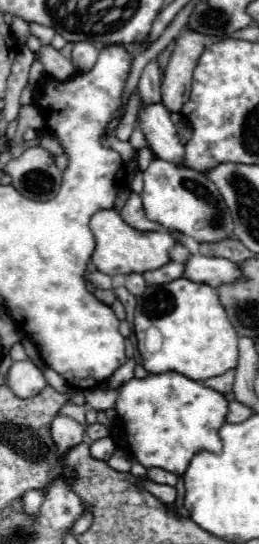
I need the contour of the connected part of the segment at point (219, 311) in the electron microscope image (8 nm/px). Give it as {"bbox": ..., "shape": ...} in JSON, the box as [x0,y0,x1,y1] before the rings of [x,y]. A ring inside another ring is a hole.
{"bbox":[135,279,237,381],"shape":[[[177,279],[167,285],[147,287],[145,295],[137,299],[135,309],[135,335],[139,353],[143,359],[143,367],[149,373],[165,373],[165,371],[177,371],[193,381],[207,381],[211,377],[223,375],[229,369],[237,367],[237,331],[227,319],[227,313],[223,305],[219,303],[217,291],[213,287],[207,287],[205,283],[191,283],[191,279]]]}

